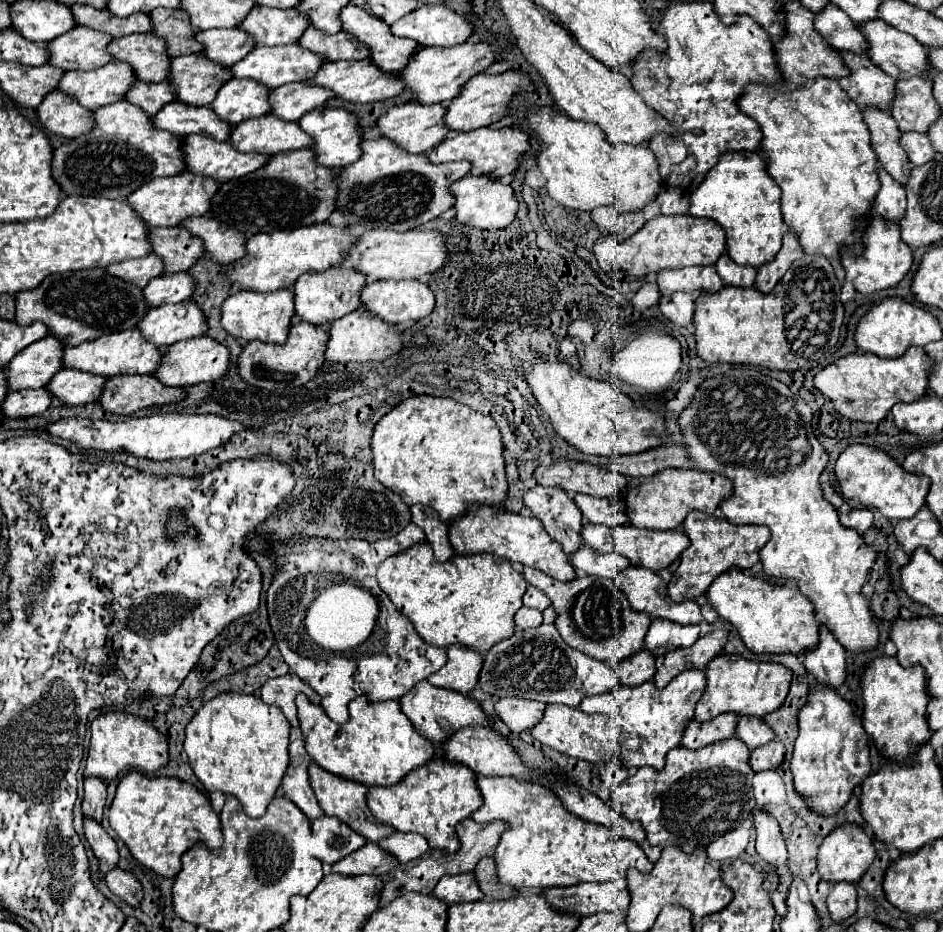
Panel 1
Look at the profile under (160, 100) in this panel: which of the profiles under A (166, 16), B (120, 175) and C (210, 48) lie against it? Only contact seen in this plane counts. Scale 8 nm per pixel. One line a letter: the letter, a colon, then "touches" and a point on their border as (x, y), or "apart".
A: apart
B: touches (138, 106)
C: apart

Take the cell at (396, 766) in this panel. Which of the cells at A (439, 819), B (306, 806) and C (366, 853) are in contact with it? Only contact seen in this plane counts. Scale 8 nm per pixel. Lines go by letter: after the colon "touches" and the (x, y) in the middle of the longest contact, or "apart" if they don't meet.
A: touches (405, 776)
B: touches (305, 746)
C: apart

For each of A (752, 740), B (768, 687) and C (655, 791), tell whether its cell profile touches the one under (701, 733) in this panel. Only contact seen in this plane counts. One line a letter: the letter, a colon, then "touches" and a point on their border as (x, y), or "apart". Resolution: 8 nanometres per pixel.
A: touches (736, 727)
B: touches (716, 717)
C: touches (705, 745)

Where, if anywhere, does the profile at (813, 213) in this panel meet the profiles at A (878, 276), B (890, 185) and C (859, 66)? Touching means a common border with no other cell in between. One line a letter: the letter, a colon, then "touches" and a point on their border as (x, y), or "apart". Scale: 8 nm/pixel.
A: touches (862, 242)
B: touches (878, 190)
C: touches (848, 95)

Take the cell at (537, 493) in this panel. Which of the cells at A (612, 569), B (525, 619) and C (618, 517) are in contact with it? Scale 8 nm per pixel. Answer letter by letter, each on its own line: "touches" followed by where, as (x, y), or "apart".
A: touches (575, 550)
B: apart
C: touches (577, 505)

